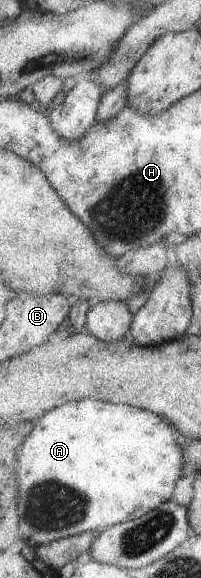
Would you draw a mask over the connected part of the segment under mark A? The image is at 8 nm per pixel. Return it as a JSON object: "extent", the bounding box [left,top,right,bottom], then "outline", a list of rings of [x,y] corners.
{"extent":[16,399,185,548],"outline":[[[82,399],[81,401],[72,401],[52,409],[35,423],[34,430],[23,442],[17,458],[19,488],[16,505],[22,518],[20,523],[22,538],[29,545],[38,548],[40,545],[45,545],[70,535],[98,529],[104,530],[116,526],[118,523],[140,518],[151,510],[157,509],[162,503],[170,501],[177,482],[183,476],[185,464],[184,446],[178,444],[178,441],[176,442],[179,434],[181,432],[170,421],[166,421],[163,416],[156,413],[152,414],[152,411],[143,408],[132,408],[132,406],[126,405],[118,406],[114,403]]]}

